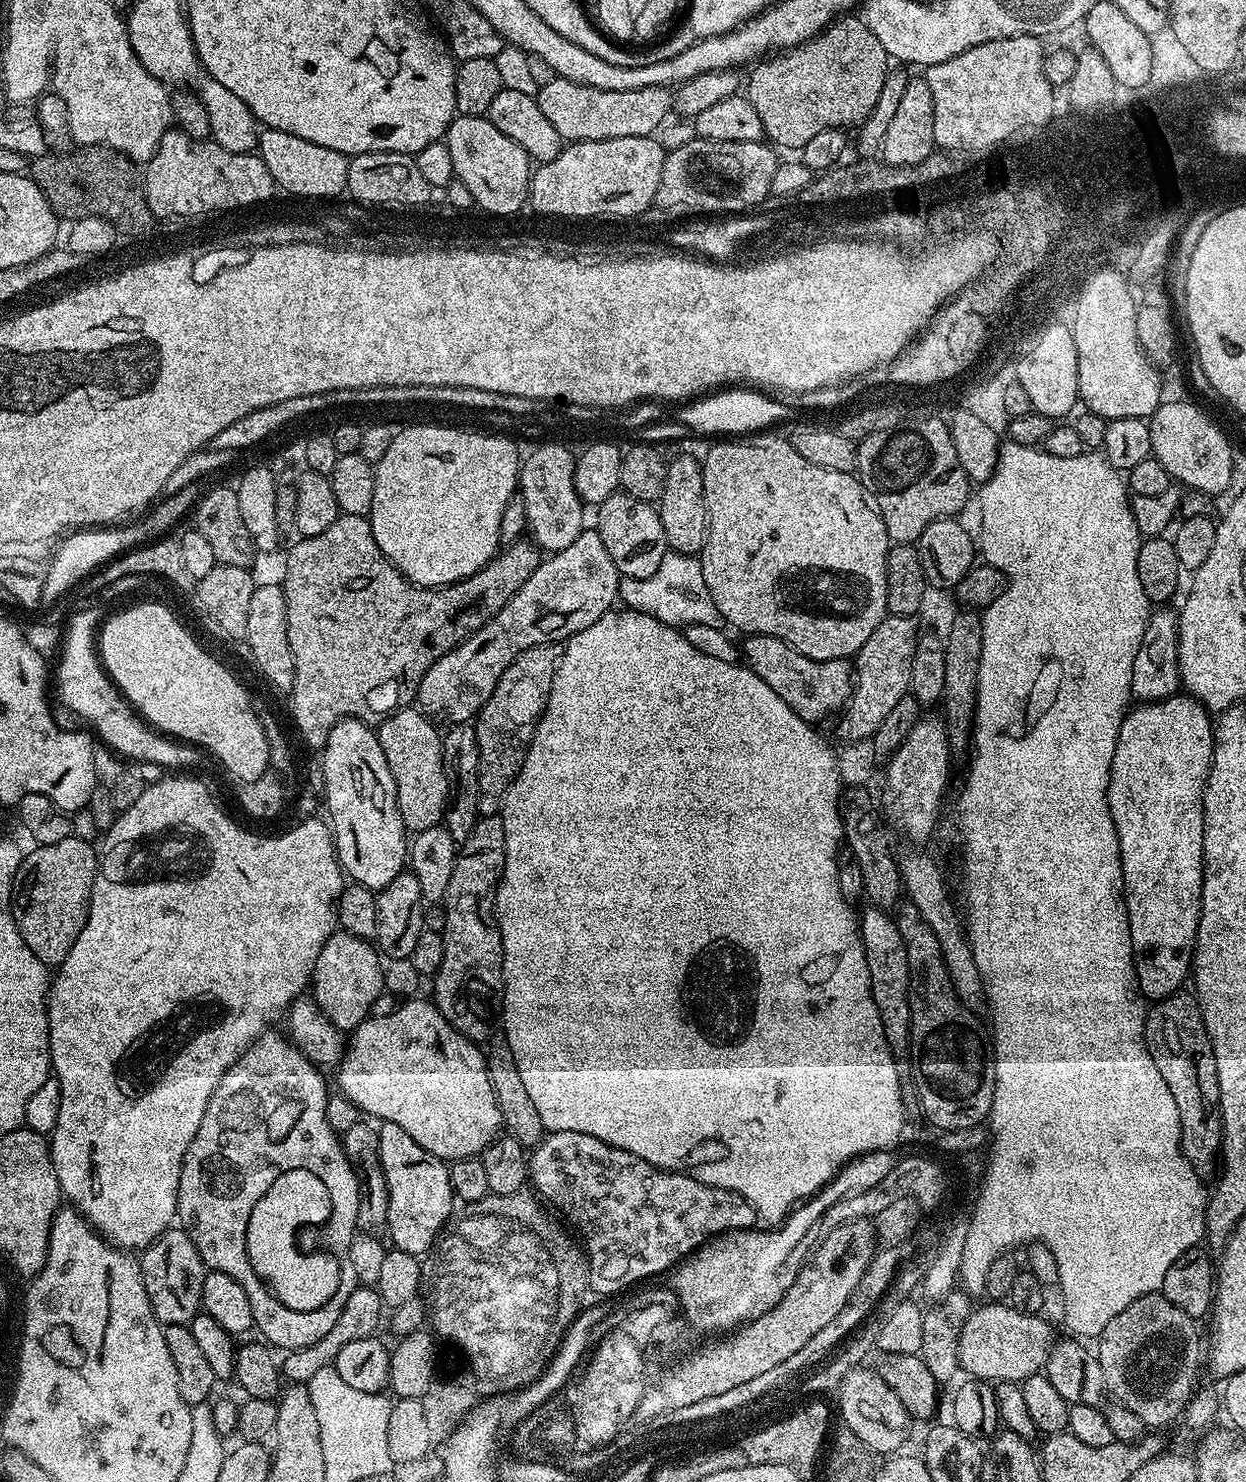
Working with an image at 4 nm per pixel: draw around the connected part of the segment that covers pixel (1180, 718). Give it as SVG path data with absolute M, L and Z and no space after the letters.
M1177 694L1168 696L1164 700L1137 703L1125 715L1118 734L1118 746L1114 746L1114 758L1108 779L1108 805L1120 847L1120 861L1124 875L1122 899L1128 911L1132 959L1136 962L1136 987L1139 988L1141 996L1152 1002L1165 1000L1168 996L1181 991L1185 987L1184 980L1186 984L1192 971L1192 954L1196 951L1196 931L1200 921L1200 899L1202 898L1202 882L1204 881L1204 787L1208 781L1208 771L1212 765L1213 739L1214 720L1208 709L1192 696Z

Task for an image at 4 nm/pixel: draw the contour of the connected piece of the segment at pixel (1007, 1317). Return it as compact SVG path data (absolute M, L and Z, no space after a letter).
M984 1302L981 1308L973 1307L960 1334L961 1373L989 1382L1022 1382L1028 1376L1037 1375L1045 1367L1048 1349L1054 1343L1054 1335L1047 1322L1040 1319L1044 1318L1027 1316L1025 1312L1014 1310L1007 1302Z

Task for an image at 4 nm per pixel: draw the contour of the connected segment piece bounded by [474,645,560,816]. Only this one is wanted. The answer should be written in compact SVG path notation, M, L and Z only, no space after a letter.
M555 645L532 647L514 660L498 680L486 706L477 716L474 727L479 746L479 812L481 816L497 816L503 809L506 794L524 765L532 744L537 722L553 685L559 664Z

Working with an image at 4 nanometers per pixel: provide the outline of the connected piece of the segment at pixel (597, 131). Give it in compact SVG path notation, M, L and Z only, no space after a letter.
M557 76L554 82L536 90L542 115L558 130L565 142L602 142L606 138L642 138L653 135L669 119L672 88L652 86L646 90L594 90Z

